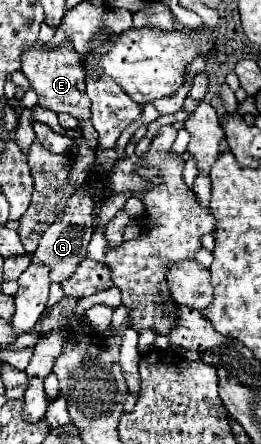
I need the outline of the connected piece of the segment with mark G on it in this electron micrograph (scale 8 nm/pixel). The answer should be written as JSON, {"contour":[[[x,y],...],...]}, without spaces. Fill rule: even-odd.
{"contour":[[[74,191],[68,199],[68,205],[64,207],[64,211],[60,211],[60,215],[56,217],[56,221],[46,229],[46,233],[40,239],[40,245],[36,249],[36,253],[32,255],[32,263],[34,265],[48,265],[50,271],[50,280],[52,283],[60,284],[68,279],[68,275],[72,275],[72,271],[76,271],[76,267],[86,259],[86,247],[92,239],[92,195],[90,191]]]}

